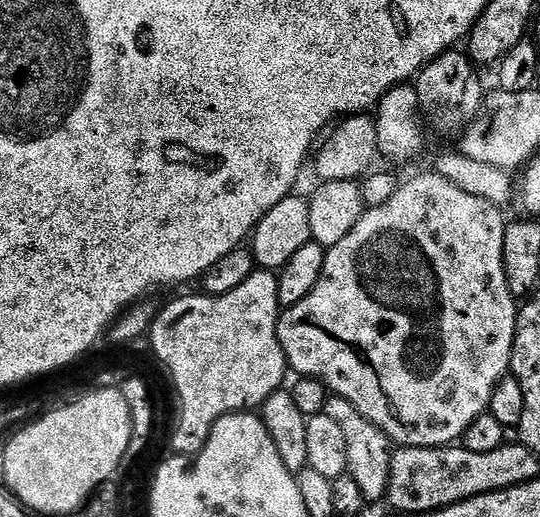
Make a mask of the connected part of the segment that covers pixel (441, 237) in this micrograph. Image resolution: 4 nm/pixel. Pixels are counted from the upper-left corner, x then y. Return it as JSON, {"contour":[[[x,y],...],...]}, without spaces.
{"contour":[[[437,173],[418,175],[415,179],[408,180],[407,183],[405,180],[405,182],[399,186],[398,192],[394,194],[389,201],[384,201],[384,205],[363,210],[360,221],[356,221],[352,233],[348,233],[348,237],[344,237],[344,241],[340,241],[335,247],[327,250],[324,269],[320,273],[320,281],[316,281],[316,289],[312,289],[312,293],[308,293],[308,297],[304,297],[304,301],[287,307],[281,312],[278,320],[278,340],[286,354],[289,370],[293,372],[293,374],[295,371],[295,376],[298,377],[319,379],[337,398],[346,399],[352,405],[356,405],[356,409],[365,419],[372,421],[372,425],[376,425],[390,438],[391,444],[397,445],[398,447],[449,447],[457,444],[459,440],[465,436],[466,430],[472,425],[472,421],[476,421],[480,416],[489,412],[492,393],[496,389],[496,385],[500,380],[507,378],[508,372],[510,371],[510,358],[512,357],[512,349],[514,348],[516,321],[518,320],[520,303],[515,295],[508,289],[508,281],[504,273],[504,233],[508,226],[508,219],[502,216],[502,211],[503,208],[499,206],[499,204],[486,201],[484,197],[474,197],[472,193],[466,193],[464,189],[452,185],[452,181],[440,177]]]}

